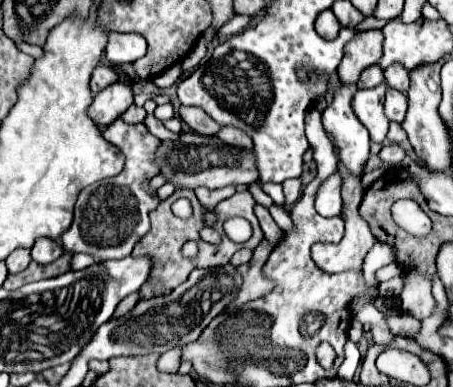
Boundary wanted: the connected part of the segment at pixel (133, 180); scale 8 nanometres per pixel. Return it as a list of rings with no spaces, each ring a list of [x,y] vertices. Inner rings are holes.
[[[122,119],[110,123],[102,131],[102,137],[124,153],[124,171],[116,177],[102,179],[80,191],[74,207],[74,221],[62,233],[60,241],[64,251],[88,253],[100,261],[106,261],[128,257],[140,237],[144,237],[150,229],[148,213],[160,203],[160,199],[144,193],[140,185],[146,177],[154,177],[160,171],[156,163],[156,149],[160,147],[160,139],[156,139],[144,125],[128,125]]]

